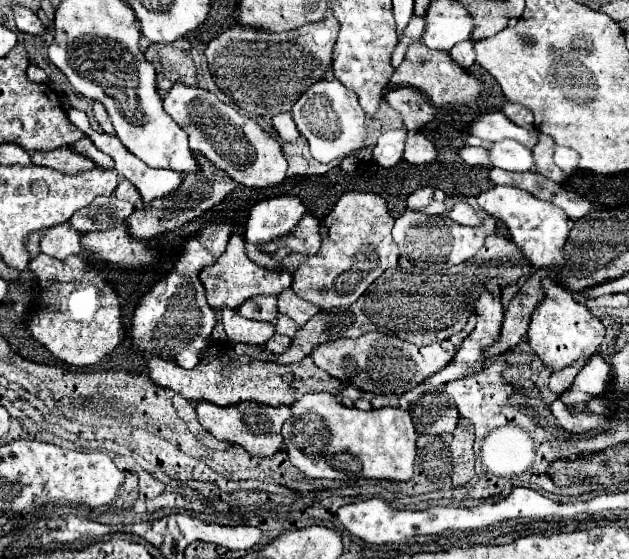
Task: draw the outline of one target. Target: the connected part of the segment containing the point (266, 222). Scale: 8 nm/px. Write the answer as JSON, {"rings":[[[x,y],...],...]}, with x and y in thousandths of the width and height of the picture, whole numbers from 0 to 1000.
{"rings":[[[439,351],[439,354],[426,354],[413,365],[407,365],[401,376],[397,376],[397,386],[394,386],[394,415],[391,415],[391,429],[401,433],[401,436],[429,436],[448,422],[464,422],[477,401],[477,394],[483,390],[486,376],[483,376],[483,365],[467,354],[467,351]]]}

